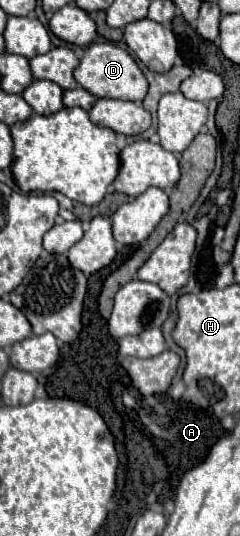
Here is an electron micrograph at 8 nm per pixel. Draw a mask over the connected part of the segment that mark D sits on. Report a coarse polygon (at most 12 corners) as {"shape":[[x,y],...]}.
{"shape":[[113,42],[91,43],[75,81],[95,97],[143,101],[149,83]]}

